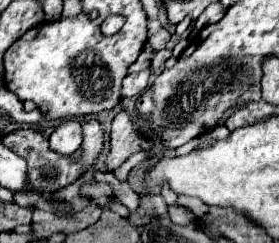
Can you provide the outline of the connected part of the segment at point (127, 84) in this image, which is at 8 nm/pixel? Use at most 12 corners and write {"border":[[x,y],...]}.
{"border":[[150,71],[126,75],[122,81],[122,97],[138,95]]}

